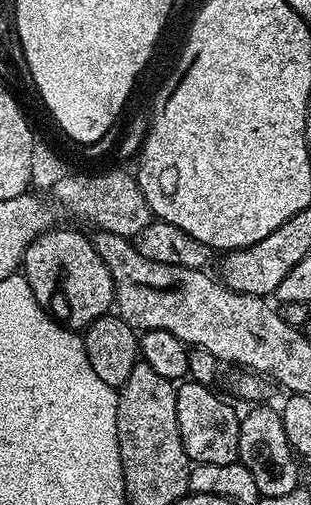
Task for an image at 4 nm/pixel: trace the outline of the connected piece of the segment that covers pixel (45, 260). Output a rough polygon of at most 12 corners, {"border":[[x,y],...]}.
{"border":[[47,229],[20,269],[43,309],[85,331],[114,305],[93,240]]}

